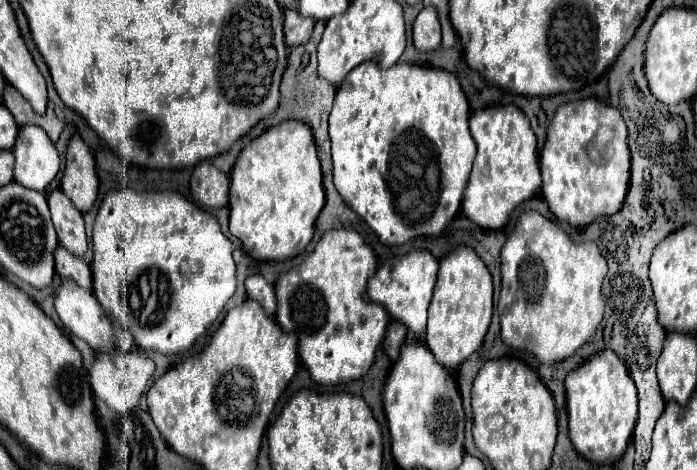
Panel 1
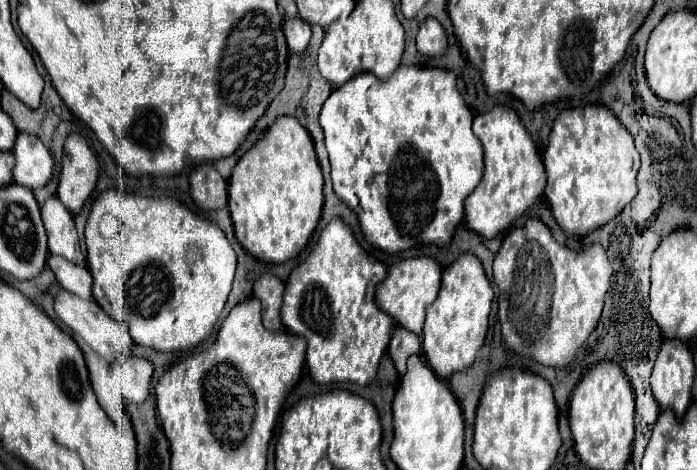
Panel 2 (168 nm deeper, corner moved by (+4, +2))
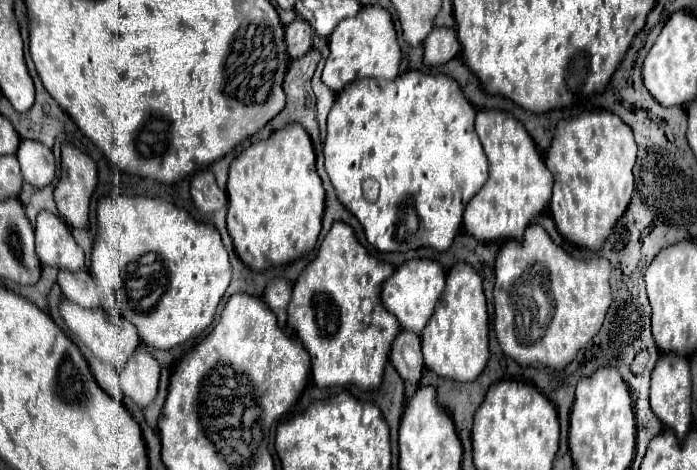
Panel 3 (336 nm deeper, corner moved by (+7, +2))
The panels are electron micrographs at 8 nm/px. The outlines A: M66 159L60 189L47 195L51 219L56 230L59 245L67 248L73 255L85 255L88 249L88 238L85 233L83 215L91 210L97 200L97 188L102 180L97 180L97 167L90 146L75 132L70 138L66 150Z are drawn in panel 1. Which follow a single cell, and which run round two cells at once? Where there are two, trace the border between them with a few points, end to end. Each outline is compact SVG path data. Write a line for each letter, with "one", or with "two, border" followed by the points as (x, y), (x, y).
A: two, border (60, 188), (72, 204), (83, 213)

